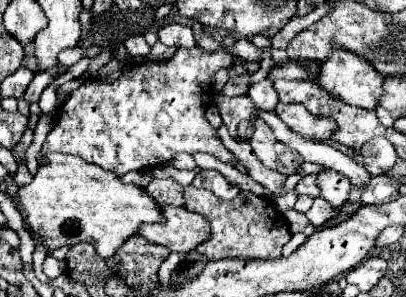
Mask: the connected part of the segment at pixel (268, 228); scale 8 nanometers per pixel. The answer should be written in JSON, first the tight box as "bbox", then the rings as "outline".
{"bbox":[185,185,291,259],"outline":[[[189,185],[185,187],[185,207],[211,223],[211,239],[197,247],[207,259],[279,259],[283,245],[291,239],[289,221],[269,199],[257,197],[251,191],[241,191],[233,201],[221,201],[213,193]]]}

